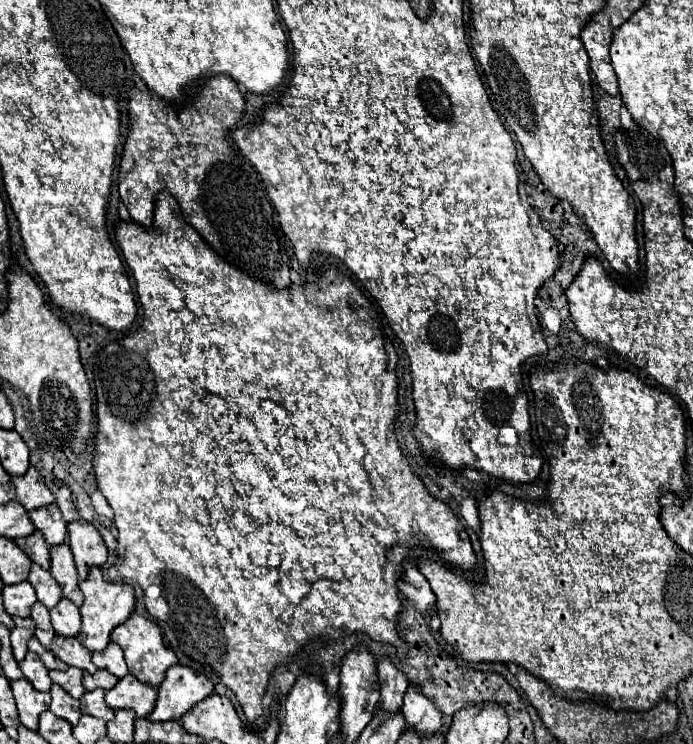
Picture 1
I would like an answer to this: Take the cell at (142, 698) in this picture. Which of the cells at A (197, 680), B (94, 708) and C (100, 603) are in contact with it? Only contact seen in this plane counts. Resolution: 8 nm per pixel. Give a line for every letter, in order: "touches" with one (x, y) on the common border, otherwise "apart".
A: touches (154, 702)
B: touches (106, 701)
C: apart

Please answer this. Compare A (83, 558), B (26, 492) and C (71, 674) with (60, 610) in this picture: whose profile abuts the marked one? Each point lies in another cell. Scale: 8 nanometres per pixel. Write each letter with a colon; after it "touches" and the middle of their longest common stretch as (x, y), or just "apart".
A: apart
B: apart
C: apart

